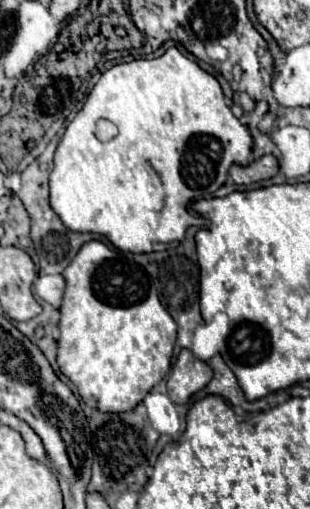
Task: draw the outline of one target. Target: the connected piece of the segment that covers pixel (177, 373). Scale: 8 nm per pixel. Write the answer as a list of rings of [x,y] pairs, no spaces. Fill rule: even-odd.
[[[182,350],[168,376],[168,396],[174,404],[186,404],[194,392],[212,380],[212,368],[198,360],[190,350]]]

